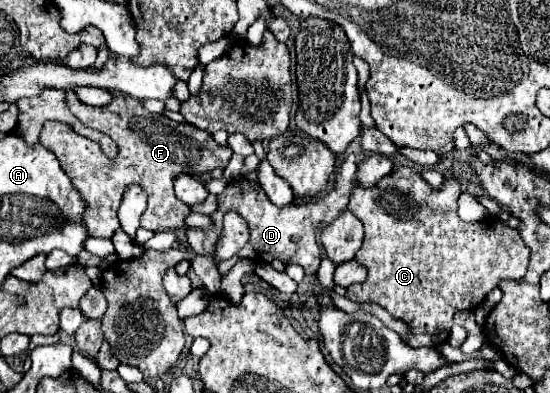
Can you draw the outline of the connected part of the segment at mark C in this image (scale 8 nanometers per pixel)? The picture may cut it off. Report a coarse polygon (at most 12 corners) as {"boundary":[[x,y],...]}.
{"boundary":[[412,167],[348,211],[372,301],[446,341],[452,315],[520,279],[530,249],[498,217],[458,217],[460,181]]}

